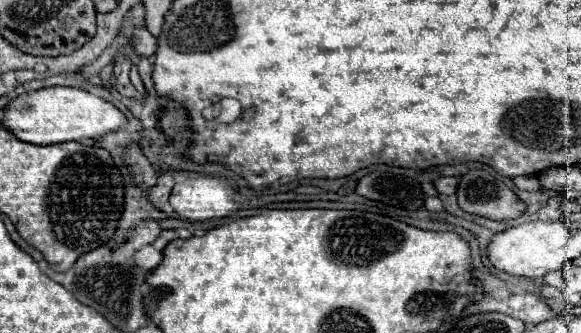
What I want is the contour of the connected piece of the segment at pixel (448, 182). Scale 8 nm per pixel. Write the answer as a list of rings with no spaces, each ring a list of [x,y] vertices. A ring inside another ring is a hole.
[[[438,177],[434,181],[434,187],[438,193],[444,193],[444,195],[452,195],[456,191],[456,185],[458,185],[458,179],[456,177]]]

